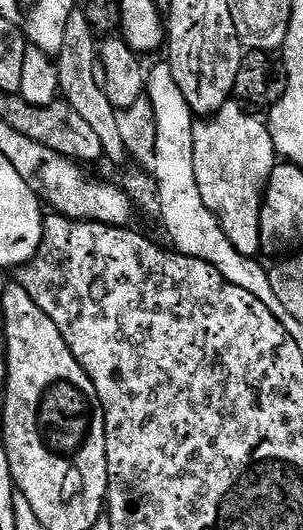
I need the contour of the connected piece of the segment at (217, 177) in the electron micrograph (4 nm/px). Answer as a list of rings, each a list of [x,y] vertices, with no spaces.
[[[232,100],[227,103],[226,106],[222,106],[217,113],[210,115],[206,120],[196,121],[195,127],[193,128],[193,172],[197,172],[197,186],[201,192],[201,198],[205,200],[205,204],[208,206],[213,213],[215,213],[216,218],[219,219],[220,226],[224,230],[227,238],[231,241],[233,248],[238,251],[246,259],[254,259],[255,253],[261,250],[261,243],[263,237],[259,229],[261,228],[261,208],[263,207],[263,191],[267,189],[267,182],[271,179],[271,173],[273,168],[277,165],[277,155],[275,153],[275,145],[271,139],[271,131],[269,129],[268,123],[263,122],[259,118],[254,118],[238,101]]]

